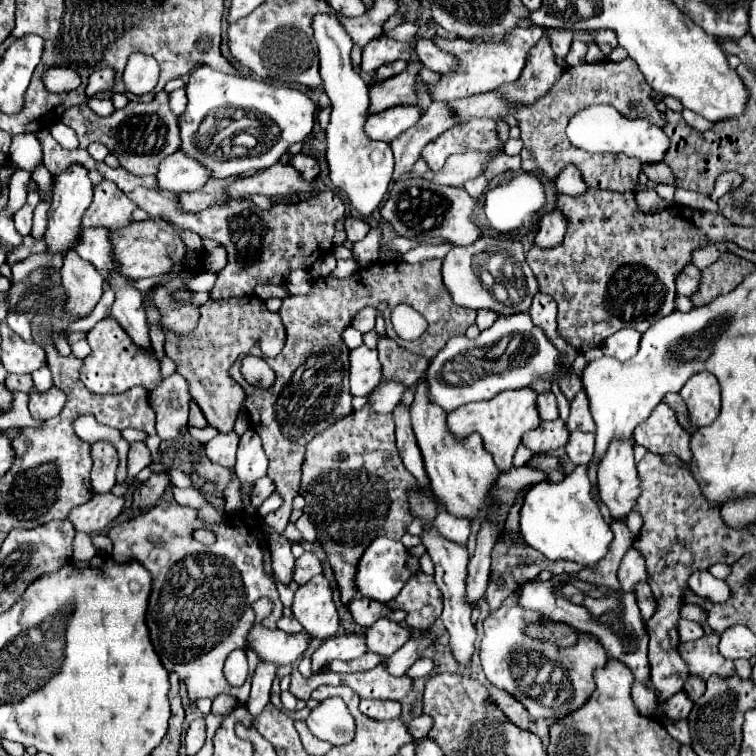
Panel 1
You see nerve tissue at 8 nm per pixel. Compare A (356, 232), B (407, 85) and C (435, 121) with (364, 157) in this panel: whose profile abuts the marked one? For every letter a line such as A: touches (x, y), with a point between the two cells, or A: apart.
A: touches (363, 217)
B: touches (369, 100)
C: touches (394, 160)

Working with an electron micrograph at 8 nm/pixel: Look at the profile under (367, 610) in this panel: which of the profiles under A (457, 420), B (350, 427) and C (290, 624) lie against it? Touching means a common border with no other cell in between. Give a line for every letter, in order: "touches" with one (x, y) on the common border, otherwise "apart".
A: apart
B: touches (353, 599)
C: apart

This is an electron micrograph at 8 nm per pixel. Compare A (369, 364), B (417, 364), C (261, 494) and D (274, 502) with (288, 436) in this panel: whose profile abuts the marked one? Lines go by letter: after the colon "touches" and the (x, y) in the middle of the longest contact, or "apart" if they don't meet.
A: touches (349, 374)
B: touches (406, 349)
C: touches (272, 481)
D: touches (279, 506)

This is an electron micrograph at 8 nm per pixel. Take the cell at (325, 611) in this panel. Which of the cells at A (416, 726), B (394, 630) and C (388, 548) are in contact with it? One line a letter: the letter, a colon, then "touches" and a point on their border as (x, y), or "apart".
A: apart
B: apart
C: apart

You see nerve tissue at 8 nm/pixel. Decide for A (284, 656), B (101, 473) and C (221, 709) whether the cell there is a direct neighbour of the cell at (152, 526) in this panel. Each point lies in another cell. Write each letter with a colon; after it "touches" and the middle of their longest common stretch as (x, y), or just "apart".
A: touches (251, 646)
B: apart
C: touches (225, 693)

